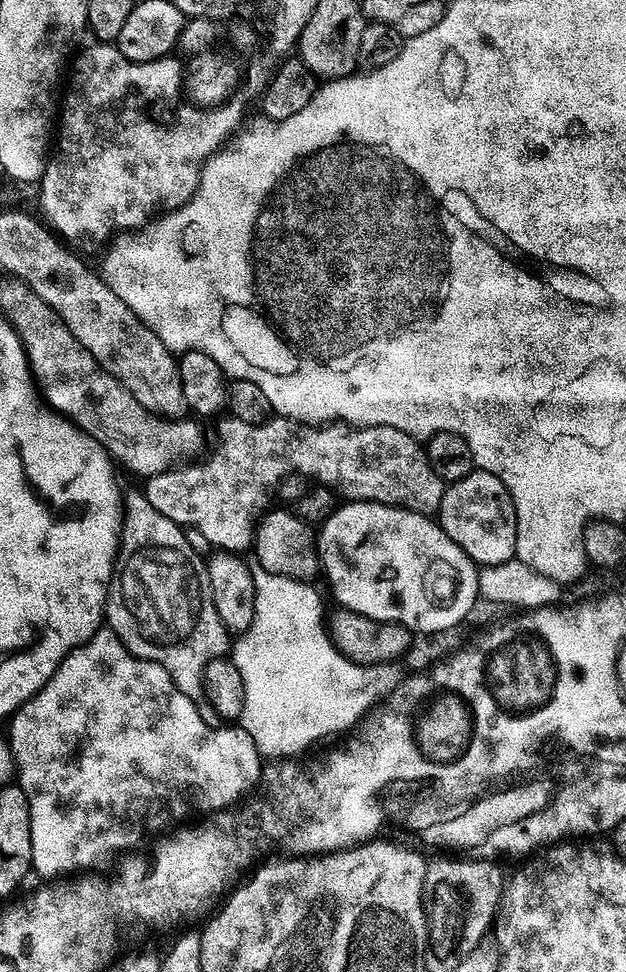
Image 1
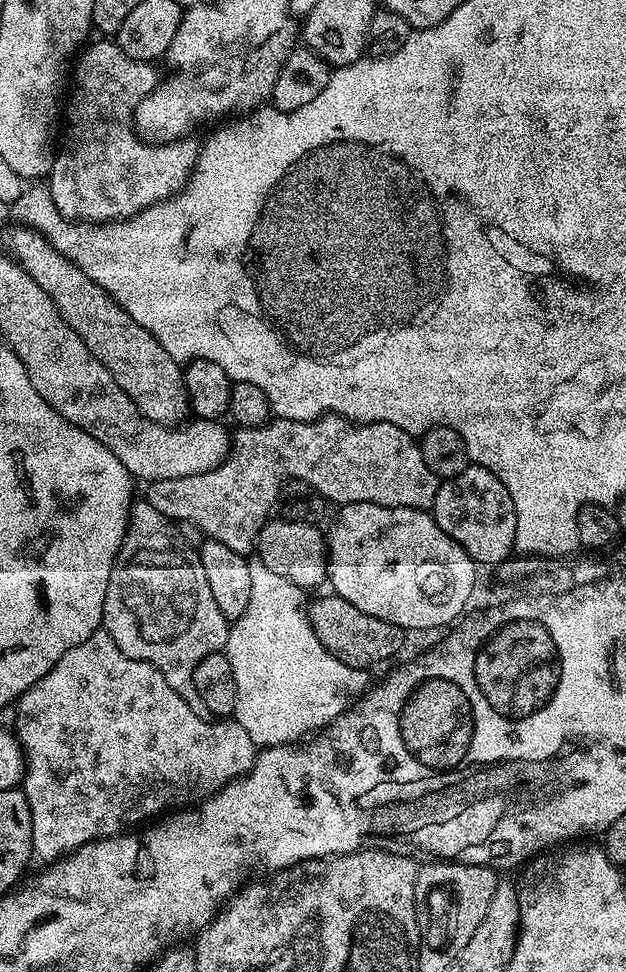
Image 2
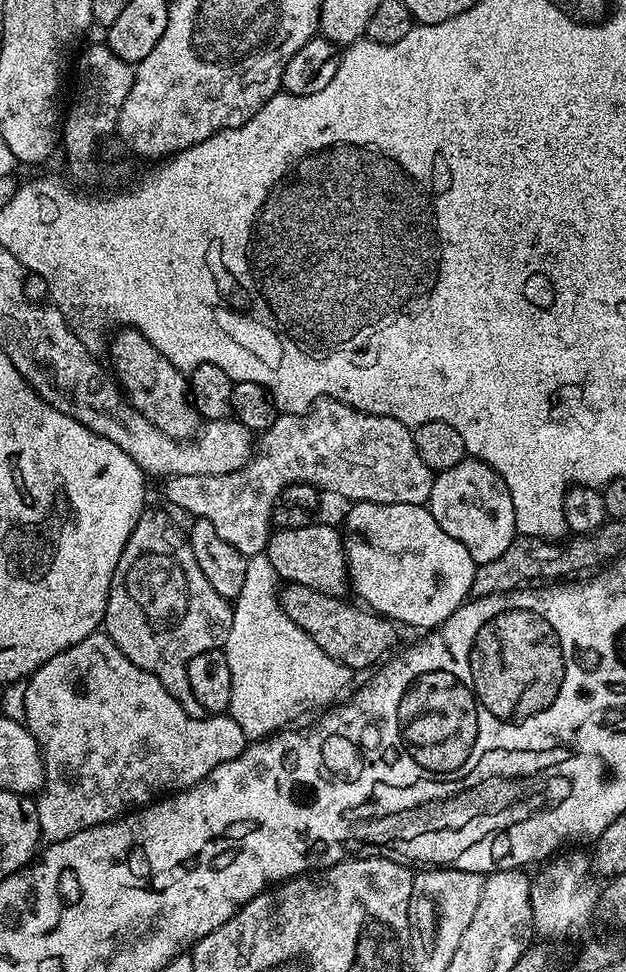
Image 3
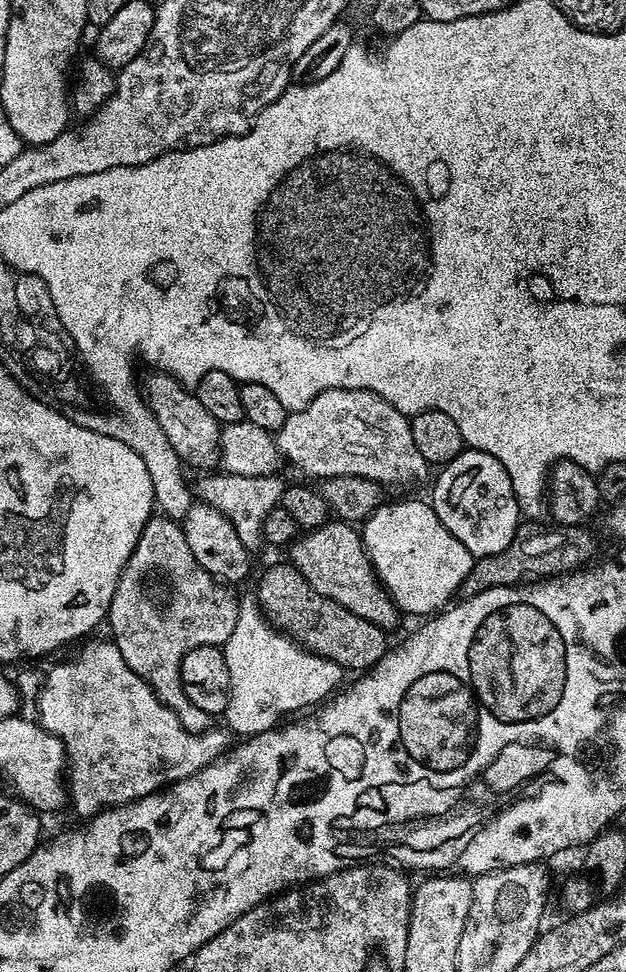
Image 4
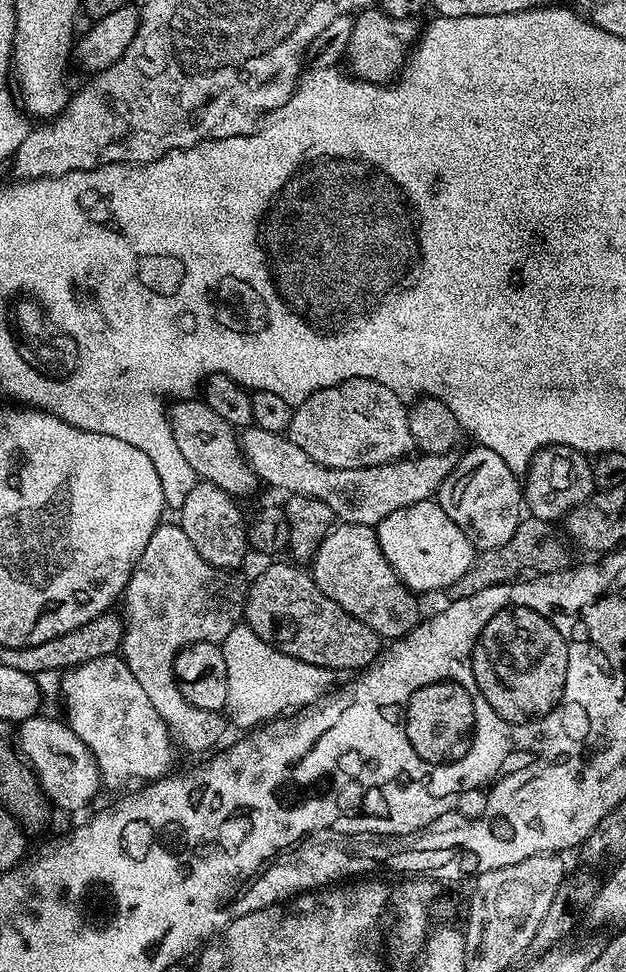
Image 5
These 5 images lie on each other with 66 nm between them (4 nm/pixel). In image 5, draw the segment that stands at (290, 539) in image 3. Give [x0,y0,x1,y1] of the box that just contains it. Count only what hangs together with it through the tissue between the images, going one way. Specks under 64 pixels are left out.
[310,523,422,642]

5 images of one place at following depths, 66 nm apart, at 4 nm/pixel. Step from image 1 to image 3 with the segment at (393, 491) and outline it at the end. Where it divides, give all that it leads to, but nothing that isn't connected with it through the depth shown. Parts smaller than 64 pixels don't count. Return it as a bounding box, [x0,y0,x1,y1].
[164,398,434,556]

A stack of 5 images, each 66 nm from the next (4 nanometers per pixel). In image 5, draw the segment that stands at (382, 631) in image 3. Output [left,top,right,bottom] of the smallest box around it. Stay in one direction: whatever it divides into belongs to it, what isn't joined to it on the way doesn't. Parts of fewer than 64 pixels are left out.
[243,563,382,673]

